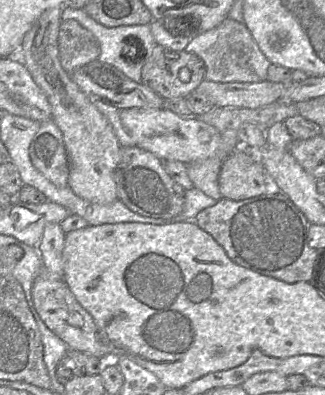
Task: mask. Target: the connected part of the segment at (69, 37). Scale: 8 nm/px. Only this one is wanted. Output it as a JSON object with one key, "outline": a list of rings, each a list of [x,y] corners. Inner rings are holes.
{"outline":[[[74,19],[60,23],[58,49],[60,63],[68,74],[97,60],[100,55],[100,44],[95,35]]]}

